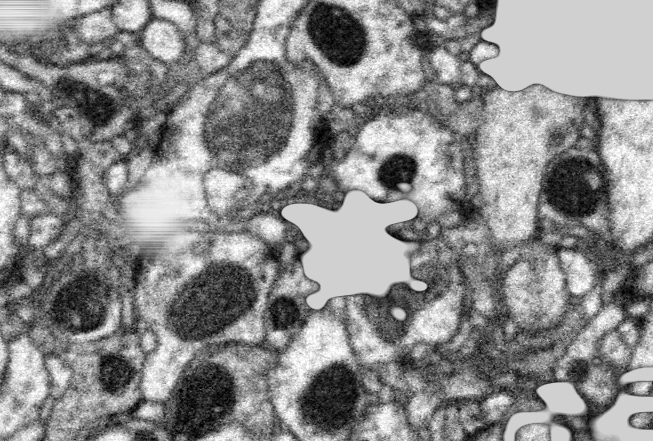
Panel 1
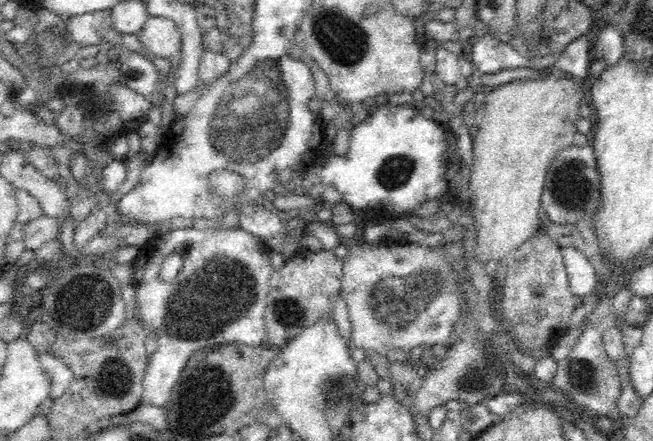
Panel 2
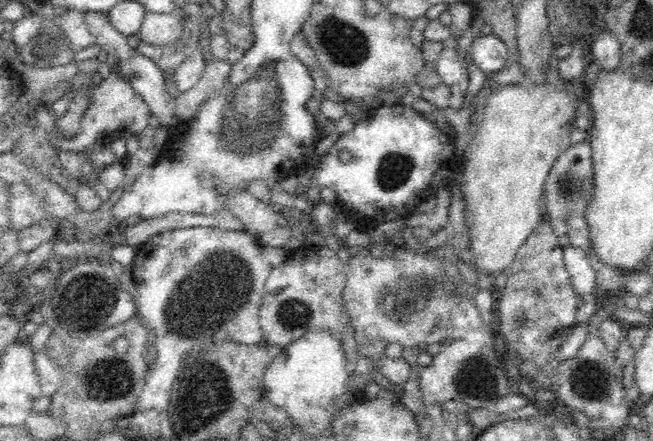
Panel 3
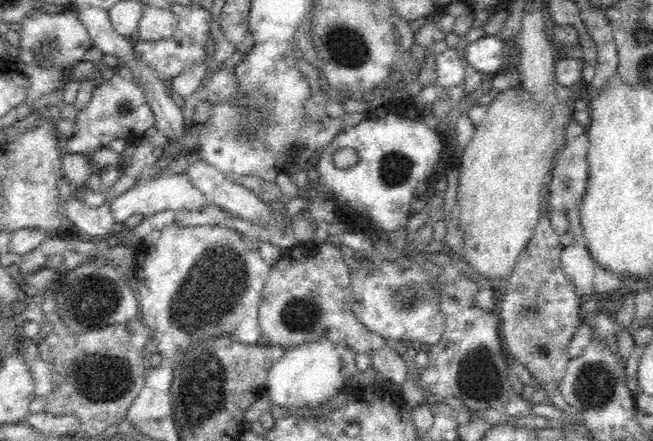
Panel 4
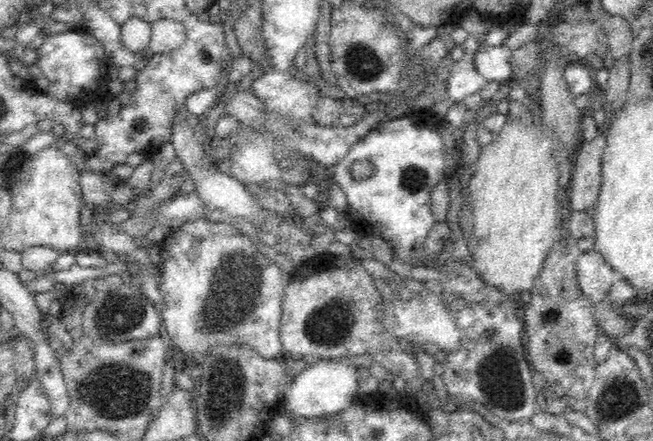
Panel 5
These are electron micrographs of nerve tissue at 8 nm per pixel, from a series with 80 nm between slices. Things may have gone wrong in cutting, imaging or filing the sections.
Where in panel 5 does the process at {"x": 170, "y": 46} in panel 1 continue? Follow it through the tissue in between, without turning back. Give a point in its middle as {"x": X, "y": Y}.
{"x": 167, "y": 36}

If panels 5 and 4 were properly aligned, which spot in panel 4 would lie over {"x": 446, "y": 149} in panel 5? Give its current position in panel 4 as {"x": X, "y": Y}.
{"x": 430, "y": 140}

